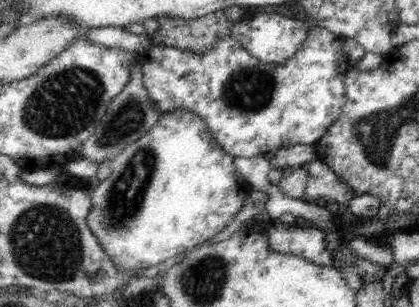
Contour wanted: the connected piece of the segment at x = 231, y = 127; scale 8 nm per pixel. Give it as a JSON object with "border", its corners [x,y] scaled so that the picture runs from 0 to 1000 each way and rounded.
{"border":[[[742,75],[733,121],[718,137],[714,160],[704,166],[695,192],[685,192],[675,212],[656,215],[647,205],[628,205],[609,192],[561,124],[547,114],[532,121],[532,127],[518,127],[508,147],[494,153],[494,160],[484,160],[480,173],[437,166],[425,153],[363,147],[360,137],[356,153],[334,176],[337,215],[341,215],[341,274],[346,274],[346,287],[351,287],[365,336],[370,336],[384,365],[411,362],[413,355],[434,349],[434,355],[458,362],[465,375],[487,388],[496,423],[511,440],[518,466],[525,466],[547,505],[589,518],[628,508],[642,521],[666,485],[695,479],[695,472],[749,472],[749,466],[757,466],[776,440],[780,417],[809,381],[819,339],[828,329],[821,257],[838,218],[831,205],[831,182],[819,169],[821,130],[823,124],[819,117]]]}

